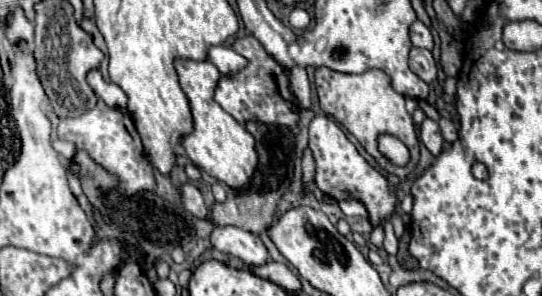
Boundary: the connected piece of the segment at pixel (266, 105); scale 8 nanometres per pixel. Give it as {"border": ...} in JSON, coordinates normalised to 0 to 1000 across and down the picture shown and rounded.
{"border":[[[456,118],[448,132],[434,132],[430,166],[459,199],[459,220],[445,233],[437,253],[411,260],[397,307],[397,341],[430,389],[441,416],[456,409],[485,409],[485,416],[511,416],[511,422],[548,422],[552,389],[544,375],[544,334],[533,301],[533,253],[530,233],[518,226],[507,199],[500,199],[482,145]]]}

